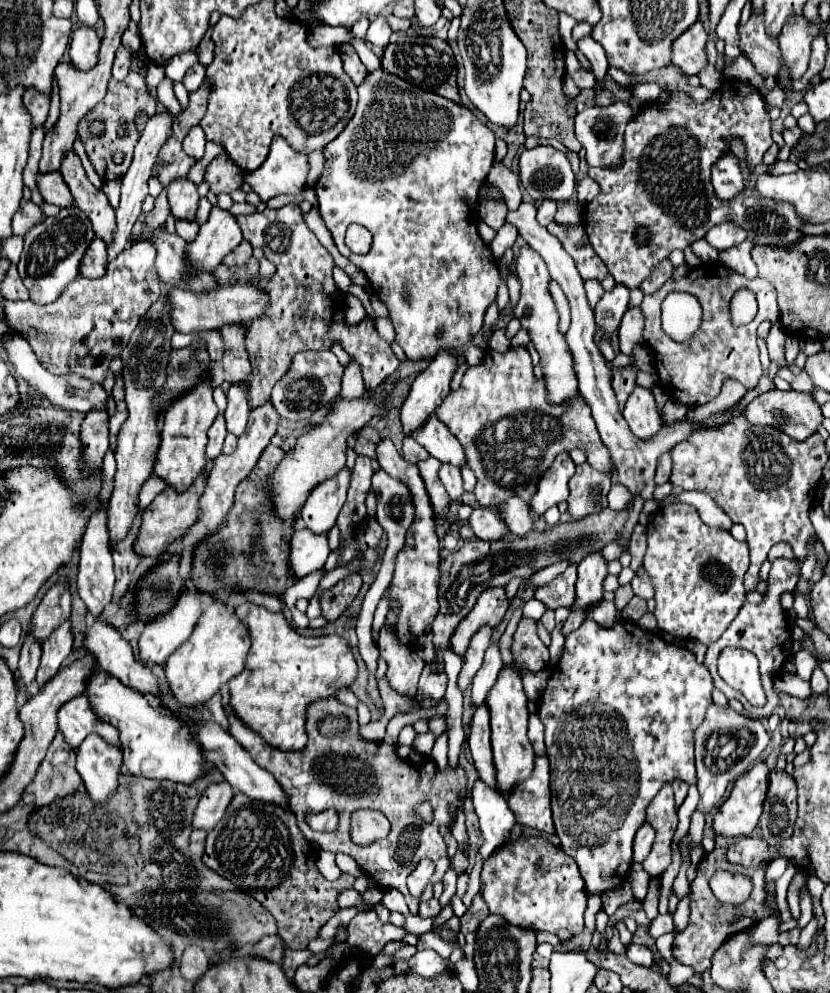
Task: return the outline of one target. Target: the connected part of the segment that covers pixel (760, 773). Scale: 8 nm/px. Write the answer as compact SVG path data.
M754 764L740 780L736 780L728 800L720 806L712 820L712 830L718 836L750 836L768 792L768 766Z

